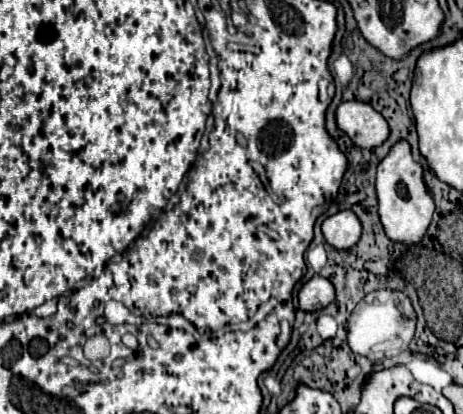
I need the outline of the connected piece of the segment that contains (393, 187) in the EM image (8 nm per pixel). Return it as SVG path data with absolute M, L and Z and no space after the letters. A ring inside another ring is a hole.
M399 142L377 166L377 198L379 198L379 218L385 234L391 242L401 242L403 246L419 244L431 224L435 210L433 196L423 182L423 168L413 160L411 146Z

